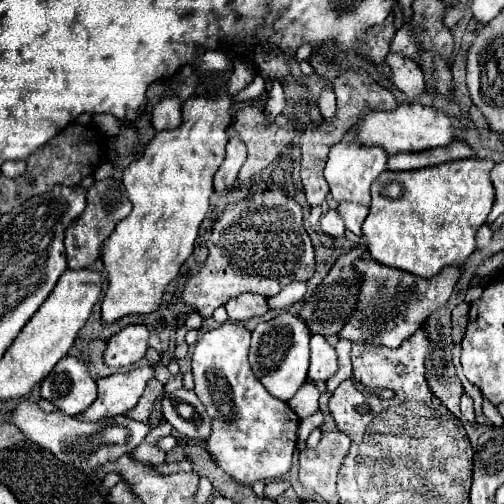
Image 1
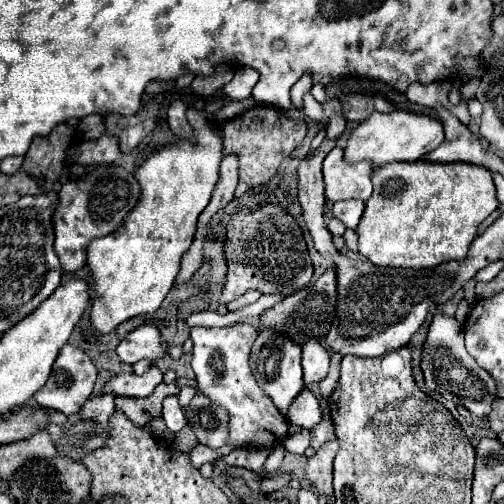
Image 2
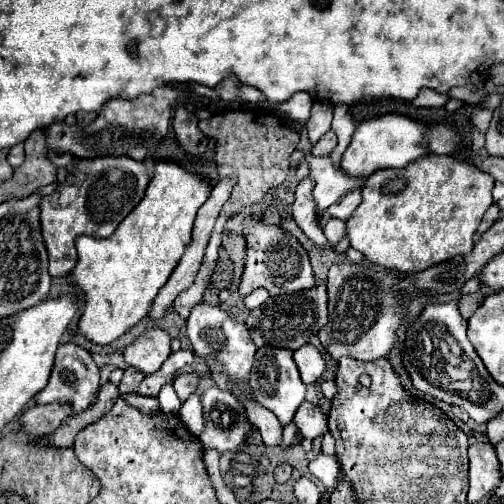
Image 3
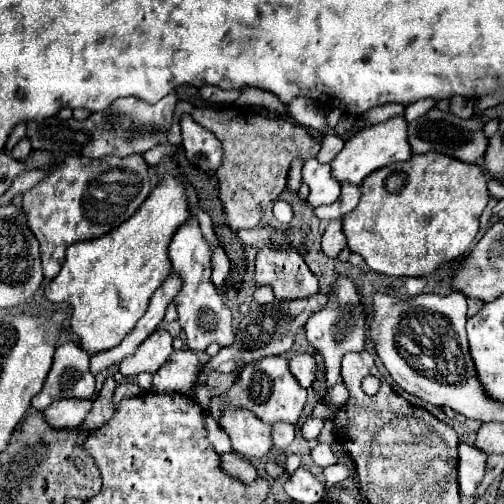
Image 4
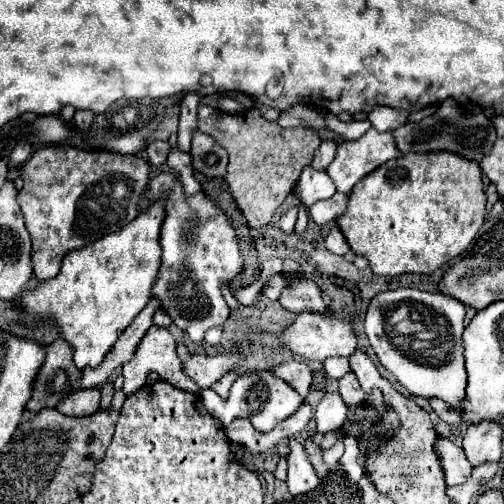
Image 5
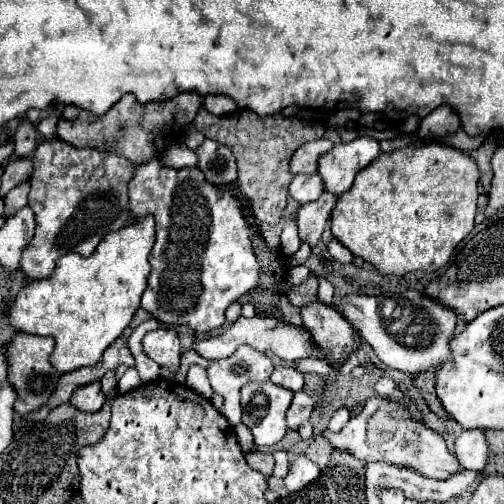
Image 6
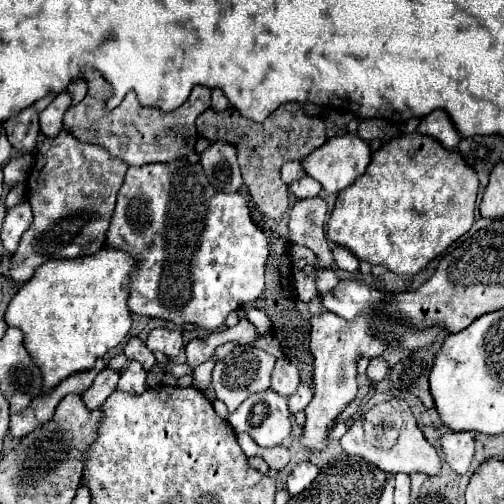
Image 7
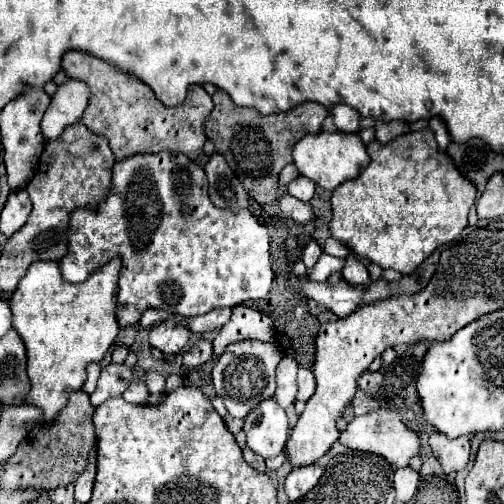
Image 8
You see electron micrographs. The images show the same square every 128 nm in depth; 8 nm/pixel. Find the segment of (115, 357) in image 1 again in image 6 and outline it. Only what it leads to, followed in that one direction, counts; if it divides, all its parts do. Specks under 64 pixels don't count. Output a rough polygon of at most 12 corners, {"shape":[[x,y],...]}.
{"shape":[[174,328],[144,336],[144,352],[174,374],[180,342]]}

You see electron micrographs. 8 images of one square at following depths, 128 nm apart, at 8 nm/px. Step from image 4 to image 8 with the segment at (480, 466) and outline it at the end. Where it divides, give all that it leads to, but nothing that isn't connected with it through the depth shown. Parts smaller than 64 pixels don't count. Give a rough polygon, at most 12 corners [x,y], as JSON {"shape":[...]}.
{"shape":[[394,408],[348,422],[344,446],[396,468],[420,454],[418,436]]}

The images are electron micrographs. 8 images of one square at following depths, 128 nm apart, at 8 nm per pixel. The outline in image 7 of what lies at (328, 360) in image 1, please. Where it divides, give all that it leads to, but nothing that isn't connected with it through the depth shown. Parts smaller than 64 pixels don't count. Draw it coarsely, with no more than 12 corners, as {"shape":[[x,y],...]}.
{"shape":[[278,358],[272,390],[290,398],[300,384],[296,364]]}

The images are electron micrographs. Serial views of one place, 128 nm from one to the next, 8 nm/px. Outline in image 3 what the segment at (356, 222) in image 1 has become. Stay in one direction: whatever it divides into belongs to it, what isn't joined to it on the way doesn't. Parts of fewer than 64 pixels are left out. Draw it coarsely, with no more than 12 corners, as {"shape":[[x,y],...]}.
{"shape":[[356,188],[332,204],[326,212],[332,218],[348,220],[362,202]]}

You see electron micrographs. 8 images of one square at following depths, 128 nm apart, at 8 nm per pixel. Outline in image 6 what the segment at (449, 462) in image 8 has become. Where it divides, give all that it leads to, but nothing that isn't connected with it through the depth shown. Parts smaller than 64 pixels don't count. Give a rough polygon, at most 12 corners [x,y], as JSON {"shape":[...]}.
{"shape":[[462,430],[454,454],[464,470],[482,470],[488,444],[482,430]]}

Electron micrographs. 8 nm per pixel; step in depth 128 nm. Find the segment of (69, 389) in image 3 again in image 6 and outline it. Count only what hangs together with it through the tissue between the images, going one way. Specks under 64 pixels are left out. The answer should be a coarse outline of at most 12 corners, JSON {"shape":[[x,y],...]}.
{"shape":[[16,334],[4,346],[14,410],[46,404],[60,378],[52,338]]}

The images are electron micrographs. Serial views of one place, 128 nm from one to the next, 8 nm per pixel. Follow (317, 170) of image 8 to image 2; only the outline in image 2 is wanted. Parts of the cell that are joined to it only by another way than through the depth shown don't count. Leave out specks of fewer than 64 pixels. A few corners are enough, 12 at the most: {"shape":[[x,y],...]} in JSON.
{"shape":[[374,112],[352,130],[346,162],[416,162],[440,146],[440,120]]}

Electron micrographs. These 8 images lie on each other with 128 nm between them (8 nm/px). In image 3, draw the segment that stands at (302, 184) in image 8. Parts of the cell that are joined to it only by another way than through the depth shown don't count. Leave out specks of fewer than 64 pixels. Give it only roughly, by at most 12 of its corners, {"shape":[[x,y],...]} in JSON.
{"shape":[[306,123],[300,124],[298,148],[304,150],[314,180],[316,212],[324,212],[344,192],[364,186],[346,176],[330,156],[312,155]]}

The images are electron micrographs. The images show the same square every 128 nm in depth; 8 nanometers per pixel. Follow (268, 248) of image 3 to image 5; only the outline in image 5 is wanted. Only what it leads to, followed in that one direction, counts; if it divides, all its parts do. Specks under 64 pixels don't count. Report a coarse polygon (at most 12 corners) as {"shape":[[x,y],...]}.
{"shape":[[288,278],[280,304],[294,312],[330,314],[320,288]]}

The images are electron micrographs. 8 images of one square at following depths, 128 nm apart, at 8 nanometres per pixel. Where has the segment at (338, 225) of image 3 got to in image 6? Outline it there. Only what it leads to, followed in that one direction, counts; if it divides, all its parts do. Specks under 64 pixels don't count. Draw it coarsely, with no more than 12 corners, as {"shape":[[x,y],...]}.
{"shape":[[330,240],[328,252],[336,262],[350,264],[352,252],[338,240]]}

